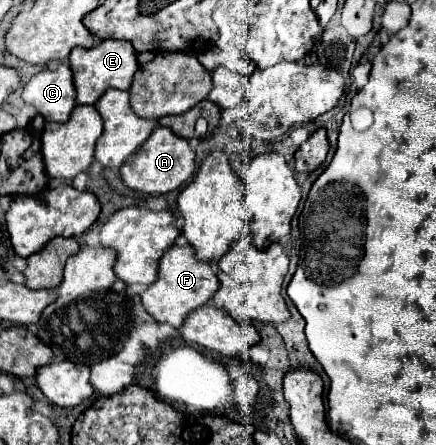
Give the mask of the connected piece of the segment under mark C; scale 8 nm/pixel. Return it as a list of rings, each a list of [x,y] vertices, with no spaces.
[[[62,63],[56,71],[40,71],[26,85],[22,99],[36,107],[46,121],[64,123],[76,107],[76,91],[72,71],[68,63]]]

